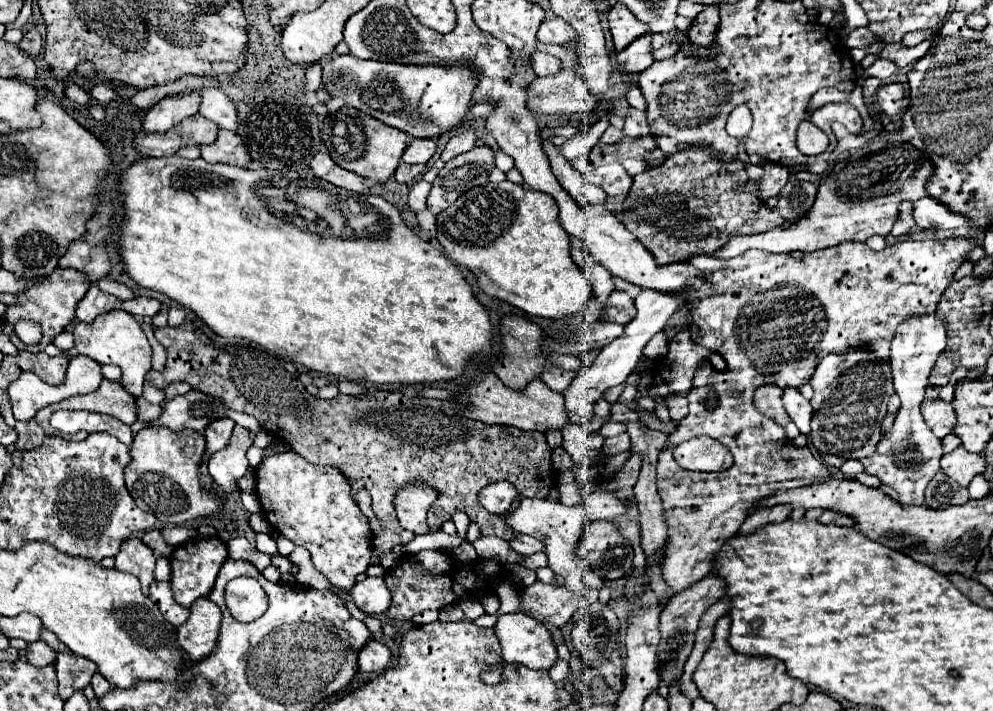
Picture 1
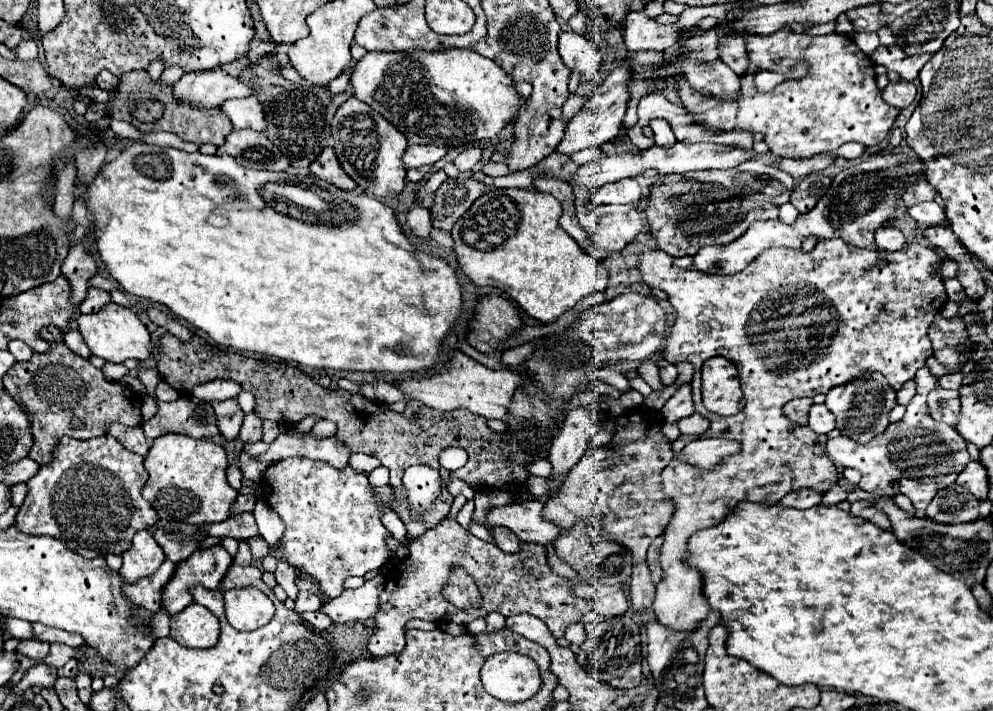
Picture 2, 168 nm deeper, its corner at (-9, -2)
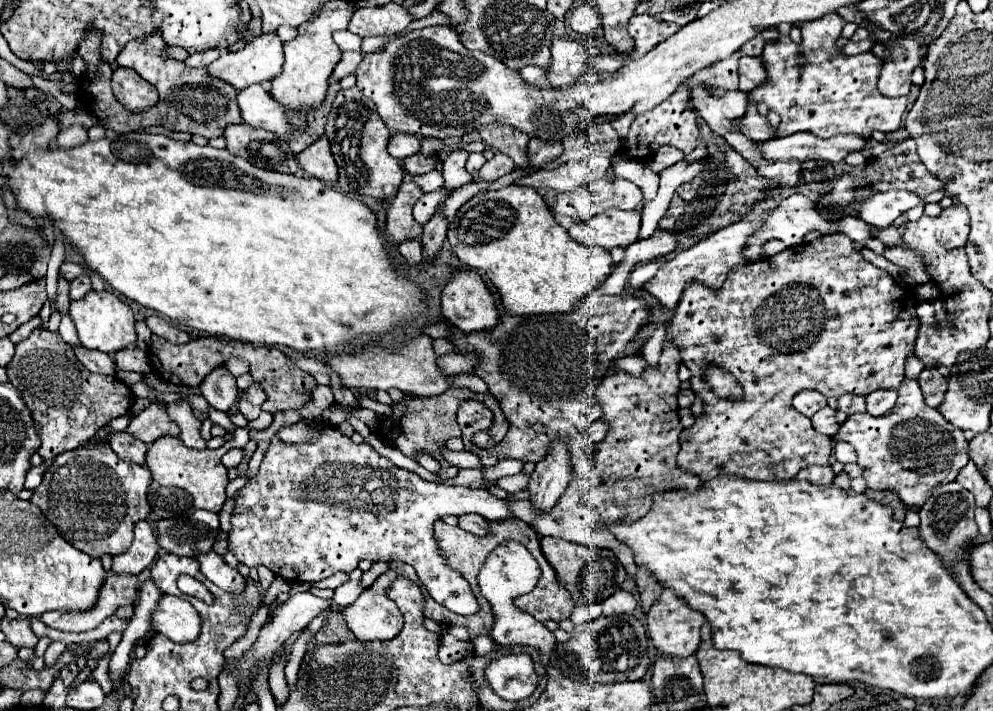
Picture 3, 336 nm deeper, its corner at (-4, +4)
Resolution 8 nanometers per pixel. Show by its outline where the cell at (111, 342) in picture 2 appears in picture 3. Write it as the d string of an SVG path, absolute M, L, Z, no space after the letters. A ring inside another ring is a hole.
M89 292L85 298L71 302L69 316L77 328L79 340L85 348L89 350L101 350L101 352L117 352L121 348L133 346L137 340L135 334L135 318L133 310L121 302L115 294L111 292Z

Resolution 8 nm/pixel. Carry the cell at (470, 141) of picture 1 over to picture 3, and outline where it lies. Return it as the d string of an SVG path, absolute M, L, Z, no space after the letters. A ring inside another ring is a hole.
M455 150L449 154L449 158L443 162L443 180L445 180L445 188L459 188L463 184L470 183L473 175L465 170L465 160L467 160L469 152L465 150Z

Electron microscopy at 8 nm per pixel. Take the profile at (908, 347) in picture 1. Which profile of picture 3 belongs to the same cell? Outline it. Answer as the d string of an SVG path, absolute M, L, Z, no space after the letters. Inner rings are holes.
M917 380L901 382L899 398L889 414L875 418L869 412L855 412L845 420L845 424L841 426L841 432L833 440L845 440L857 450L857 464L861 466L863 478L867 480L869 488L879 488L879 490L889 488L897 492L907 506L925 504L925 500L933 494L935 486L953 482L957 474L961 472L961 468L969 462L969 450L967 450L967 440L963 432L955 428L953 424L949 424L937 408L929 408L923 402L923 394Z

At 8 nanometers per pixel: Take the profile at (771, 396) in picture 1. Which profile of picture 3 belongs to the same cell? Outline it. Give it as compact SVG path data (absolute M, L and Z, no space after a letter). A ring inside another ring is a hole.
M803 390L793 398L793 406L795 406L795 410L799 410L807 418L811 418L817 410L827 406L827 398L815 390Z

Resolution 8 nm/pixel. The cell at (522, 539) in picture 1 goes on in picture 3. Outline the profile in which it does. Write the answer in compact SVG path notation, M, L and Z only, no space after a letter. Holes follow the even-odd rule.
M463 514L463 516L459 516L457 526L471 532L471 534L485 534L487 520L483 516L479 516L479 514Z

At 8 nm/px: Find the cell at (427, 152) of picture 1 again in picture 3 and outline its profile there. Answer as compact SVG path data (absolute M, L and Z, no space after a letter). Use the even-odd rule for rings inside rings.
M391 132L389 144L387 144L387 152L397 158L403 160L407 156L413 156L419 152L419 138L413 134L405 134L405 132Z

